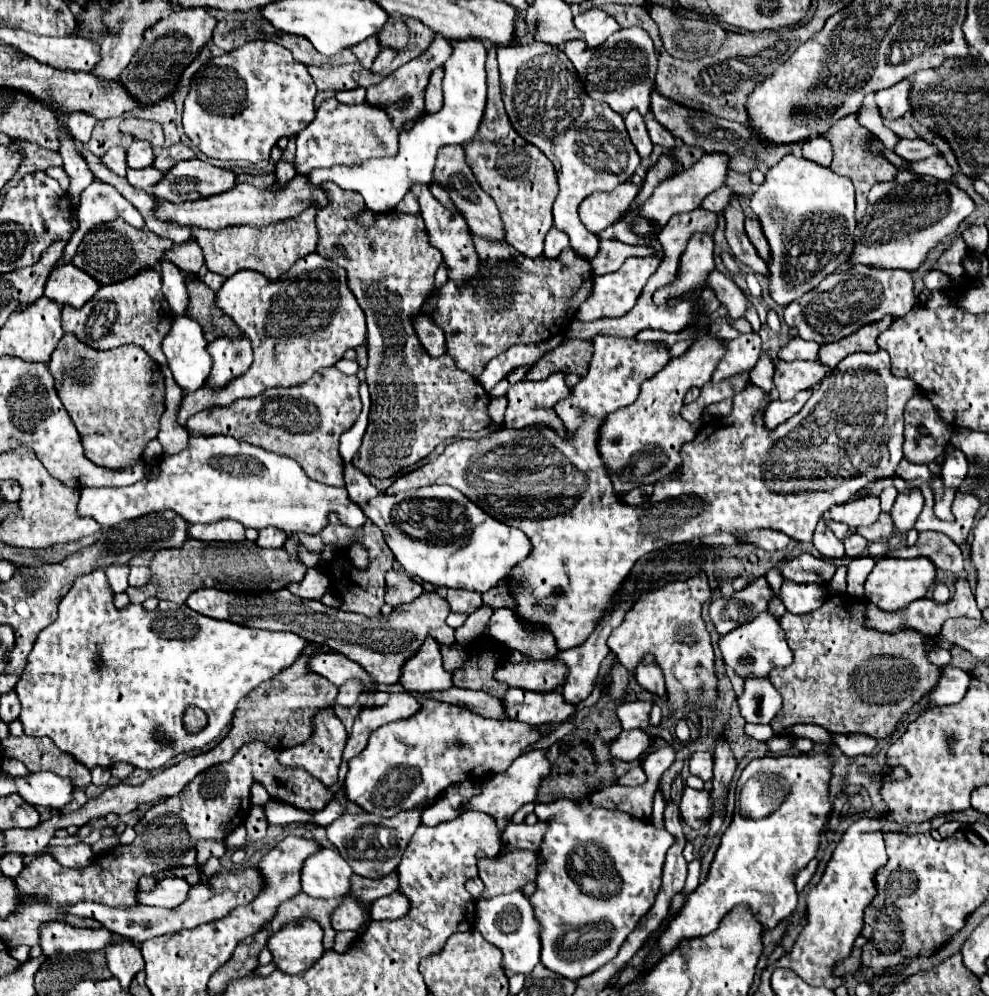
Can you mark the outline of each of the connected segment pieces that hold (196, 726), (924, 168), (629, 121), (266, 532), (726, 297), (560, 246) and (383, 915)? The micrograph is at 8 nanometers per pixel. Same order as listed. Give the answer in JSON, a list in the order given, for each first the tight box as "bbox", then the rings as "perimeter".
[{"bbox":[184,708,207,732],"perimeter":[[[188,708],[186,716],[184,716],[184,722],[186,722],[188,732],[198,732],[198,730],[202,730],[206,726],[207,716],[198,708]]]},{"bbox":[906,154,952,180],"perimeter":[[[938,154],[930,156],[926,160],[910,162],[906,170],[914,172],[914,174],[920,174],[920,176],[932,176],[932,178],[938,178],[938,180],[948,180],[952,176],[952,168]]]},{"bbox":[624,110,652,158],"perimeter":[[[630,110],[626,116],[624,116],[624,122],[626,122],[626,130],[628,130],[628,136],[632,140],[632,144],[636,146],[640,158],[648,158],[650,152],[652,152],[652,142],[650,142],[650,136],[648,136],[648,130],[646,130],[646,124],[644,124],[644,118],[640,116],[640,112],[636,110]]]},{"bbox":[256,528,286,548],"perimeter":[[[262,528],[256,538],[256,544],[260,548],[282,548],[284,542],[286,542],[286,534],[276,528]]]},{"bbox":[704,270,748,320],"perimeter":[[[712,270],[704,282],[704,288],[710,288],[716,298],[728,306],[728,312],[734,320],[742,318],[744,316],[744,310],[746,310],[746,304],[748,304],[748,298],[746,294],[736,286],[734,280],[730,280],[728,276],[724,276],[722,272],[718,270]]]},{"bbox":[544,228,568,258],"perimeter":[[[550,228],[546,234],[546,244],[544,244],[544,256],[546,258],[558,258],[558,252],[562,252],[568,246],[568,236],[564,232],[558,232],[556,228]]]},{"bbox":[370,892,408,920],"perimeter":[[[394,892],[386,898],[378,898],[370,904],[370,918],[372,920],[394,920],[398,916],[404,916],[408,912],[406,896]]]}]

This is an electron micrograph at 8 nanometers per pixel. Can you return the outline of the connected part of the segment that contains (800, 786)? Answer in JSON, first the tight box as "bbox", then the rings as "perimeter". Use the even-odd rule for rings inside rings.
{"bbox":[646,742,832,968],"perimeter":[[[814,742],[812,752],[802,756],[756,758],[744,768],[738,782],[750,780],[756,772],[776,772],[786,778],[792,790],[790,796],[786,796],[774,814],[762,820],[750,820],[742,816],[732,820],[732,824],[722,834],[722,842],[716,850],[716,858],[706,882],[690,894],[680,914],[662,932],[658,946],[646,960],[646,968],[674,950],[680,940],[690,940],[714,932],[720,926],[722,918],[742,902],[750,906],[752,914],[758,918],[758,922],[764,924],[764,928],[774,928],[782,918],[794,912],[798,904],[794,876],[812,858],[816,858],[822,828],[828,820],[828,814],[832,812],[832,804],[828,800],[832,778],[830,748],[826,744]]]}

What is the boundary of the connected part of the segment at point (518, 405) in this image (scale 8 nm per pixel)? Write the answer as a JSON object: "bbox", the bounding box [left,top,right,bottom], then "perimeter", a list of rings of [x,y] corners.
{"bbox":[506,374,570,436],"perimeter":[[[564,374],[548,376],[546,380],[532,382],[520,380],[508,388],[508,408],[506,408],[506,422],[512,428],[524,428],[530,424],[550,424],[556,428],[560,436],[566,436],[562,422],[554,416],[552,406],[566,398],[570,388],[564,384]]]}

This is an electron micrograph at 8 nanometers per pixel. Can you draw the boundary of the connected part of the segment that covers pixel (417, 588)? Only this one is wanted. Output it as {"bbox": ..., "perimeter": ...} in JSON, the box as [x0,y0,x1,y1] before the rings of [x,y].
{"bbox":[386,570,424,606],"perimeter":[[[390,570],[386,572],[386,604],[390,606],[400,606],[406,602],[412,602],[414,598],[418,598],[424,592],[422,584],[418,584],[412,576],[408,576],[406,572],[400,570]]]}

